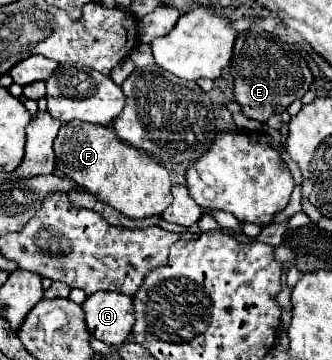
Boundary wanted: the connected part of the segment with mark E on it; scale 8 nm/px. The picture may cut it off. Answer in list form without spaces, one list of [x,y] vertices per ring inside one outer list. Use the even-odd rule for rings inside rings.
[[[255,30],[239,32],[229,72],[235,78],[233,92],[235,100],[241,106],[241,112],[257,122],[267,122],[269,116],[287,110],[287,106],[293,100],[301,98],[313,82],[313,74],[299,50],[275,36],[265,36],[263,32]]]

